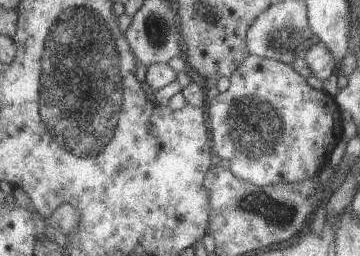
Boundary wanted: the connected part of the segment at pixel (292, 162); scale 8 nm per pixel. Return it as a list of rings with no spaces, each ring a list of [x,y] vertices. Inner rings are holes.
[[[248,54],[243,59],[243,62],[238,64],[238,67],[233,71],[229,80],[230,85],[227,90],[220,92],[212,99],[207,99],[207,116],[209,117],[209,126],[211,126],[209,132],[211,132],[212,152],[213,154],[217,154],[217,157],[225,158],[225,160],[229,162],[228,169],[233,173],[233,176],[246,183],[262,187],[279,183],[295,184],[299,181],[311,178],[313,175],[319,174],[320,170],[327,165],[331,151],[341,140],[341,134],[343,134],[342,110],[335,104],[333,97],[324,90],[313,89],[307,84],[303,76],[293,70],[291,65],[251,54]]]

